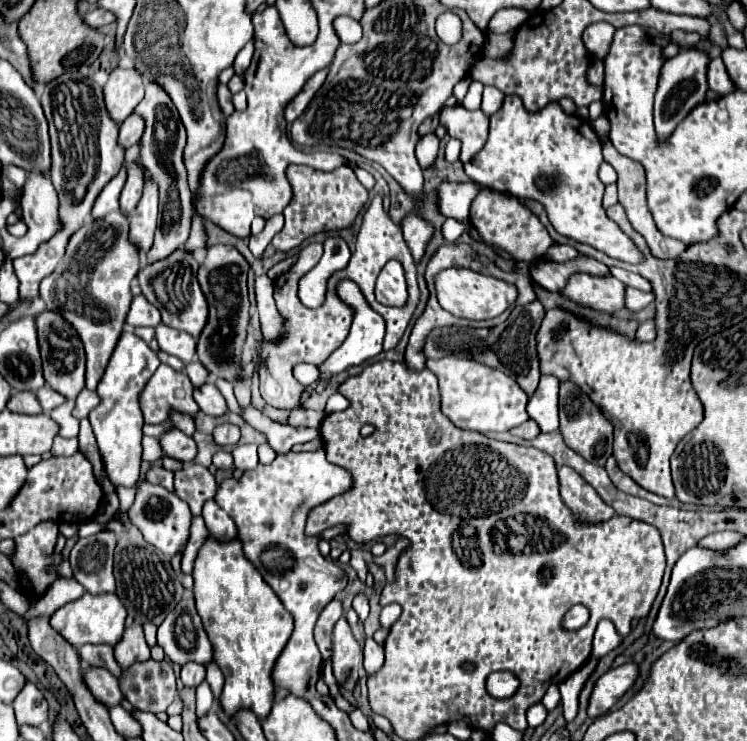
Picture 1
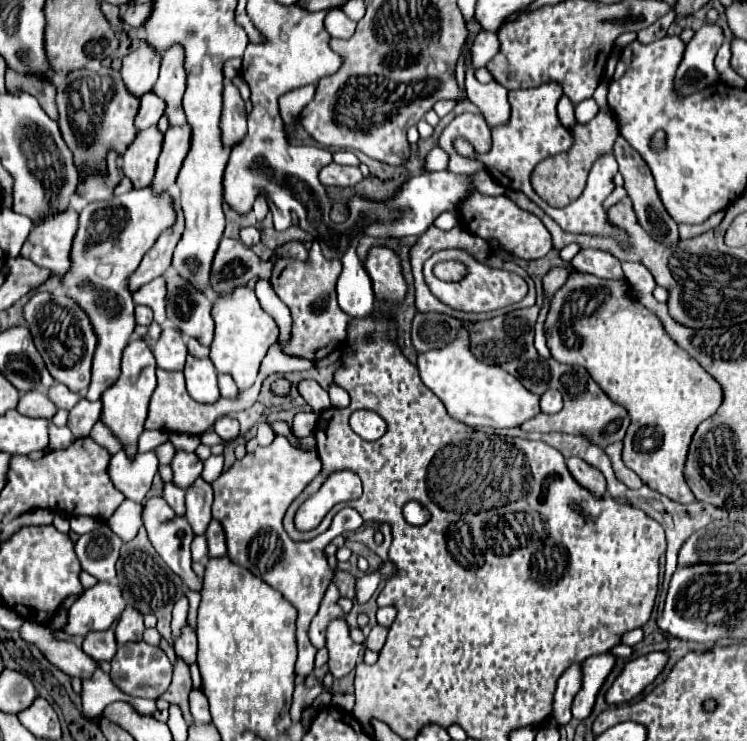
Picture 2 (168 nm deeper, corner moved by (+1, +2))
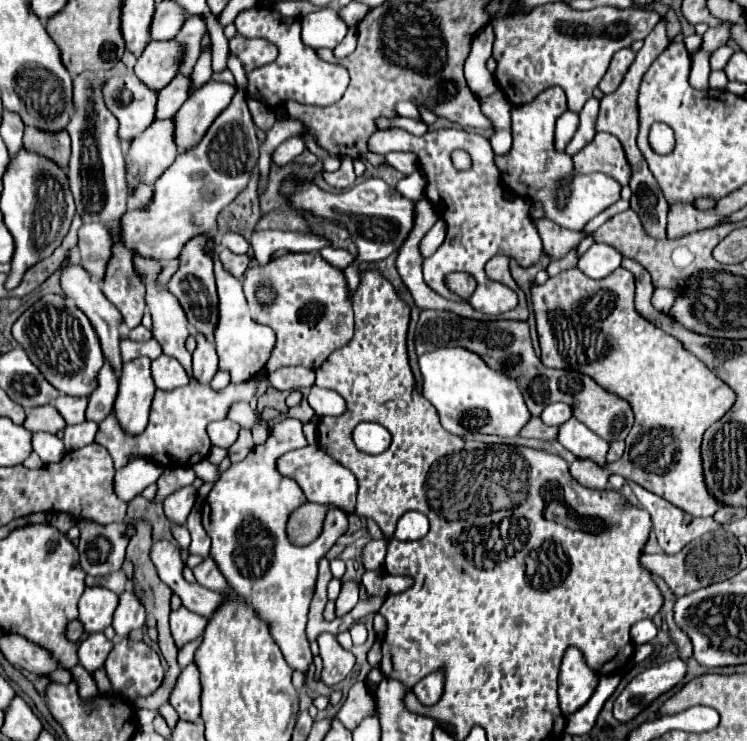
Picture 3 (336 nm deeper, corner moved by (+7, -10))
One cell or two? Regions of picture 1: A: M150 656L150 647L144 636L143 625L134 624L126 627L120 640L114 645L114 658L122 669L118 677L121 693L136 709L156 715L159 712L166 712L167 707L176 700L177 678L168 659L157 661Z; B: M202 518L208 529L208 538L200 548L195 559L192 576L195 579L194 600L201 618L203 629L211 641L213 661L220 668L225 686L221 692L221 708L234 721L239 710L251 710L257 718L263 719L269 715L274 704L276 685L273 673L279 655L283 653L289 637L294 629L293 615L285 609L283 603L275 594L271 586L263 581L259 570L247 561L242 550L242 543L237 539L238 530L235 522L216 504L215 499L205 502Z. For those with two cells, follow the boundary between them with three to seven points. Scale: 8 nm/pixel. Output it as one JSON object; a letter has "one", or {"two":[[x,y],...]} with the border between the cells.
{"A":{"two":[[149,658],[135,660],[122,669]]},"B":{"two":[[209,535],[221,543],[233,538],[236,539]]}}

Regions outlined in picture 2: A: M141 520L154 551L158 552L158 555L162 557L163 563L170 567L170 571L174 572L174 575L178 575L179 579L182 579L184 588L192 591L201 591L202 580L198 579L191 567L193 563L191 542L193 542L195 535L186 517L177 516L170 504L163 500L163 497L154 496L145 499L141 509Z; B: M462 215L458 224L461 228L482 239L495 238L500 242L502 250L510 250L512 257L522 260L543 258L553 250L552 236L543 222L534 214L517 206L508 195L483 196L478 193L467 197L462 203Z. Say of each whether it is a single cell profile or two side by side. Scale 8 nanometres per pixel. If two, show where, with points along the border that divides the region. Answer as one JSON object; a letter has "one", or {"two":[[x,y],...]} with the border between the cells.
{"A":"one","B":"one"}

